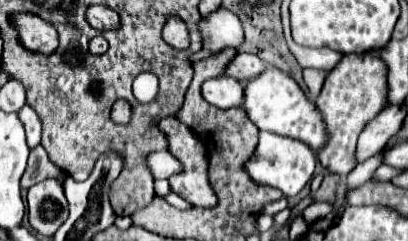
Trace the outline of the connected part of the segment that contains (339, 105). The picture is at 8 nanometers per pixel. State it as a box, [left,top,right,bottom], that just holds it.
[315,55,389,177]

